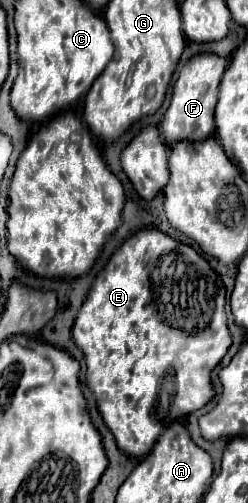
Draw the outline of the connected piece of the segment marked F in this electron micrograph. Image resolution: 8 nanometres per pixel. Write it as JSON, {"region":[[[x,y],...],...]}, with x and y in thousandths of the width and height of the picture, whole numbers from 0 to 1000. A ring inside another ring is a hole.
{"region":[[[794,105],[730,137],[706,169],[681,217],[657,229],[649,264],[673,284],[706,280],[802,280],[859,268],[867,260],[867,205],[875,205],[875,169],[915,133],[915,117],[867,105]]]}

